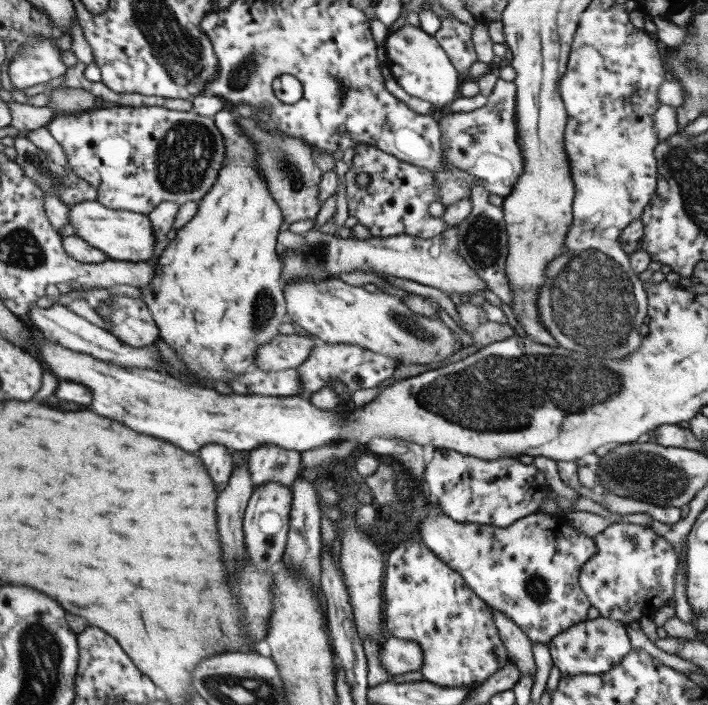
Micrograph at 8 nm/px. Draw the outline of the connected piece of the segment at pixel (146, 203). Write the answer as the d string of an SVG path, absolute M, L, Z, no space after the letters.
M101 105L90 111L57 114L46 126L64 148L68 165L97 192L97 201L110 210L132 211L150 216L159 202L184 203L201 198L214 186L224 158L225 140L213 117L200 116L193 110L168 110L161 106Z

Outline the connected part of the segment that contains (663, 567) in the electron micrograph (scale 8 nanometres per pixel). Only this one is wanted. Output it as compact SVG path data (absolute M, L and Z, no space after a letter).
M612 522L593 537L593 541L595 553L580 568L578 582L591 606L598 609L599 616L627 624L638 621L642 616L653 617L673 598L679 558L674 546L665 538L657 536L652 528L636 523Z

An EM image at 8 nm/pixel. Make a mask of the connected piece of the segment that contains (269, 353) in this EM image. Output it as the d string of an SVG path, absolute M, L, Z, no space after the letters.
M277 335L269 344L259 347L254 367L263 372L280 372L300 367L316 347L316 338Z

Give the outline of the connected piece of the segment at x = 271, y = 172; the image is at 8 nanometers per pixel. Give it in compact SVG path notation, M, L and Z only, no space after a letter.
M241 115L235 118L243 134L248 136L256 146L256 162L264 174L272 198L280 207L283 222L292 224L292 222L316 218L321 206L318 201L318 188L323 172L312 157L312 149L302 139L266 130L252 118L244 118Z

